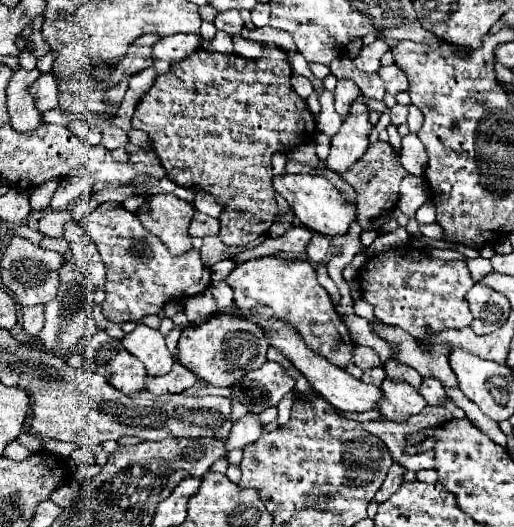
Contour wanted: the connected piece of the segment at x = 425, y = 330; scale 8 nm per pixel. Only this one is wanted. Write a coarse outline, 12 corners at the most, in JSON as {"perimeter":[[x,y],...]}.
{"perimeter":[[403,246],[359,268],[383,324],[415,338],[473,322],[463,260]]}

